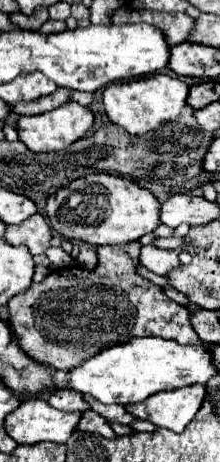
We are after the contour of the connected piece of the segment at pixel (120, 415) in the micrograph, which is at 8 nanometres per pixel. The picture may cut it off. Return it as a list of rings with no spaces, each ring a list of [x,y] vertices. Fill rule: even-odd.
[[[87,396],[87,402],[89,402],[89,406],[91,406],[97,414],[101,414],[103,418],[107,418],[109,422],[131,424],[131,422],[137,420],[137,418],[133,418],[133,414],[129,414],[123,406],[105,406],[103,402],[95,402],[95,398],[89,398],[89,396]]]

